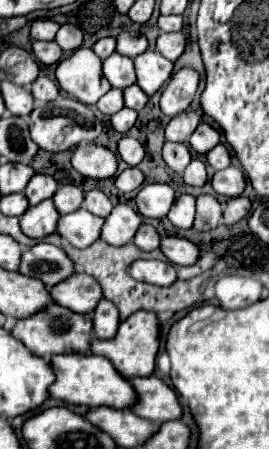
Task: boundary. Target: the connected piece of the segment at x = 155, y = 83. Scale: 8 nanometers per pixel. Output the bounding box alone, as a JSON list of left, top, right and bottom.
[134,50,172,96]

